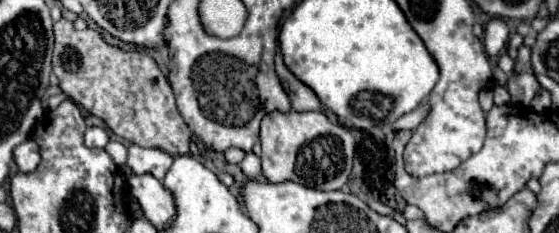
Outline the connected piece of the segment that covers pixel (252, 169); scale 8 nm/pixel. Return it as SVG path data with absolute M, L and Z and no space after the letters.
M248 153L248 155L244 157L244 161L240 163L240 169L244 171L246 177L256 179L256 177L260 175L260 159L258 159L254 153Z

